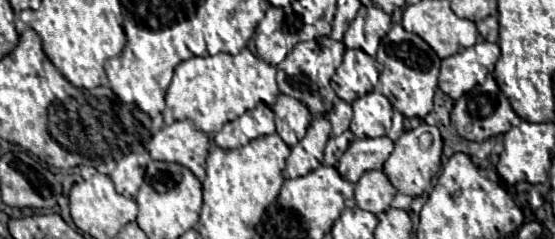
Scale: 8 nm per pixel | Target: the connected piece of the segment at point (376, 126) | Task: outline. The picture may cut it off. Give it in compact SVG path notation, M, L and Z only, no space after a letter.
M367 93L353 101L353 123L351 131L355 137L365 139L365 137L381 137L387 135L391 129L391 115L393 115L393 105L389 99L381 93Z

